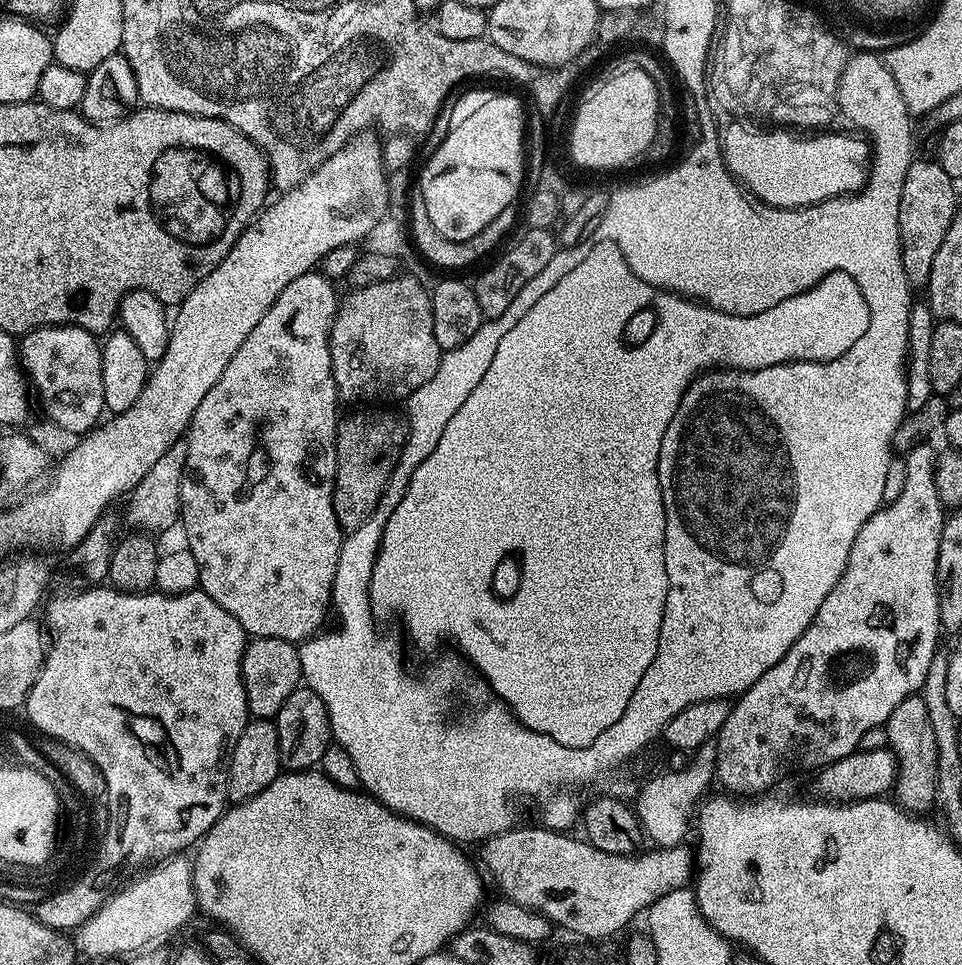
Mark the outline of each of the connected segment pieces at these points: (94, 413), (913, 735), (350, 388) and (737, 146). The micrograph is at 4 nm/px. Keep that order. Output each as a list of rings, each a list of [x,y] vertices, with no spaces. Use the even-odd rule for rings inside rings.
[[[55,324],[49,328],[34,328],[19,341],[18,359],[25,377],[30,381],[34,392],[36,387],[37,394],[44,399],[45,414],[58,427],[65,428],[68,432],[87,434],[101,423],[100,415],[105,415],[101,347],[101,341],[93,333],[76,324]]]
[[[913,694],[898,705],[890,714],[886,725],[886,740],[898,753],[898,771],[894,785],[894,796],[901,805],[921,804],[928,808],[936,799],[936,743],[934,726],[930,726],[930,713],[923,695]]]
[[[396,274],[391,280],[349,292],[332,323],[332,373],[337,389],[356,400],[407,401],[418,386],[434,378],[442,355],[434,338],[429,289],[412,276]]]
[[[733,119],[733,124],[722,132],[722,155],[724,165],[733,177],[759,203],[770,204],[773,208],[807,208],[810,204],[820,204],[823,200],[834,200],[837,196],[855,194],[868,183],[874,167],[874,152],[868,149],[867,139],[859,140],[856,136],[824,136],[828,134],[807,135],[793,134],[788,130],[759,132],[756,128],[747,128],[745,121]]]

